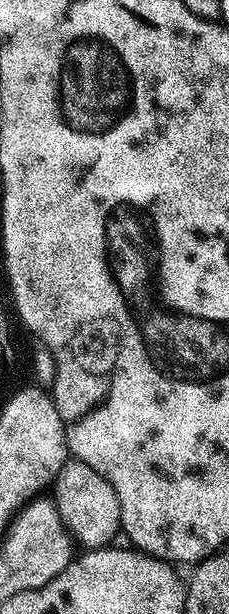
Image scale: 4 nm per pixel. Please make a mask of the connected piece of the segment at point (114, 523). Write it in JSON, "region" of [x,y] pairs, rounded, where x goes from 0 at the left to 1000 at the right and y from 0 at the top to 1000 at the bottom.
{"region":[[[301,746],[245,775],[240,795],[245,829],[336,888],[371,886],[362,891],[384,896],[467,893],[502,881],[489,878],[507,871],[528,871],[515,805],[498,805],[498,792],[480,792],[480,785],[463,785],[428,765],[376,759],[376,752]]]}

